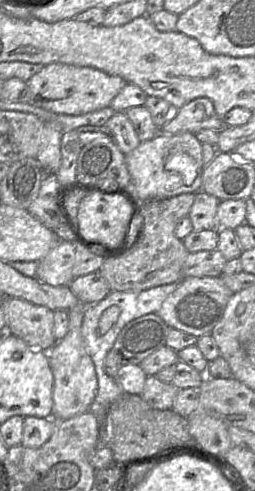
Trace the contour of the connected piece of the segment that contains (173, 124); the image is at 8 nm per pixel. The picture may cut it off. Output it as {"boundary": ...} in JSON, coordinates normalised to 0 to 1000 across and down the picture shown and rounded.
{"boundary":[[[780,198],[722,212],[702,222],[678,222],[663,244],[627,261],[627,269],[643,273],[698,273],[745,269],[769,273],[792,263],[835,263],[867,267],[886,259],[875,240],[863,240],[839,222],[835,208],[812,198]]]}

